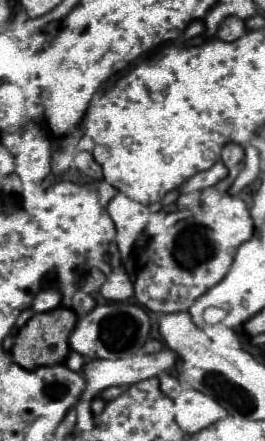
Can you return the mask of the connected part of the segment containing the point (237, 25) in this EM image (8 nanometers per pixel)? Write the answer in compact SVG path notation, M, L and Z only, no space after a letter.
M227 17L221 23L217 37L223 39L223 41L237 41L243 33L245 33L245 21L239 19L239 17Z

